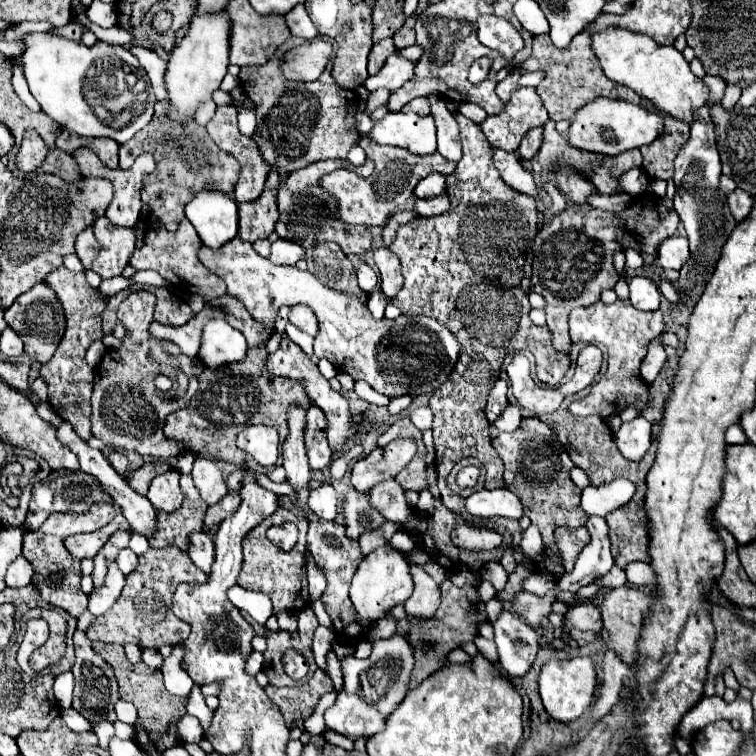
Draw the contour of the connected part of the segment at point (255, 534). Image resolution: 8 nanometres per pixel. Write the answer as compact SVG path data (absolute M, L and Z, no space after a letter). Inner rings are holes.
M278 509L272 517L268 517L262 525L258 525L256 529L252 529L250 533L246 533L244 541L242 541L242 553L244 553L244 561L242 561L242 571L238 577L238 585L250 591L262 591L272 599L274 611L300 611L308 605L308 587L306 587L306 561L304 561L304 549L306 549L306 531L308 531L308 519L302 515L294 515L292 511L286 509ZM280 519L286 521L294 521L300 529L300 539L296 543L296 547L288 553L280 551L278 547L274 547L268 539L266 539L266 531L268 527L272 527L272 523L280 523Z

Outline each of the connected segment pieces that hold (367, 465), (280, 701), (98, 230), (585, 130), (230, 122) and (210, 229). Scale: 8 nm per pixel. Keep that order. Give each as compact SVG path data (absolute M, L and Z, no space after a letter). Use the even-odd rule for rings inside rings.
M412 439L392 441L386 447L376 447L370 455L356 461L352 467L352 485L354 489L366 493L374 485L394 479L404 465L416 455L416 445Z
M320 669L310 677L310 681L306 685L302 685L302 689L298 691L298 687L274 687L274 685L266 685L266 695L280 707L284 721L290 729L298 727L302 729L304 719L308 719L314 713L316 701L320 699L320 695L332 691L332 681L326 673L322 673Z
M98 217L94 223L94 235L100 243L100 253L94 259L92 269L102 279L120 275L134 251L134 229L116 229L116 225L108 221L108 217Z
M596 99L574 113L572 125L568 129L568 145L592 153L618 155L628 149L650 145L662 133L662 125L664 121L660 115L650 113L640 105L614 101L614 99Z
M224 105L224 107L218 107L216 109L216 115L210 119L210 123L206 125L210 137L214 139L214 143L234 155L240 165L242 165L242 173L240 173L240 179L236 183L236 189L234 189L234 199L238 203L250 203L250 201L256 201L256 197L260 197L262 189L264 189L264 183L266 183L266 177L270 173L270 167L268 163L260 157L260 149L256 149L256 143L250 139L250 137L244 137L240 131L238 131L238 111L234 105Z
M200 191L184 211L206 247L218 249L238 233L238 207L230 195Z

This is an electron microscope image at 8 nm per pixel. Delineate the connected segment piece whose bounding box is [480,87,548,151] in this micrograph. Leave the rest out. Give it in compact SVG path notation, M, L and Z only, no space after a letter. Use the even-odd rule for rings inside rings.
M520 87L512 93L506 109L498 117L486 117L480 123L482 133L486 135L492 147L504 151L516 151L522 137L534 129L544 125L548 113L536 93L534 87Z

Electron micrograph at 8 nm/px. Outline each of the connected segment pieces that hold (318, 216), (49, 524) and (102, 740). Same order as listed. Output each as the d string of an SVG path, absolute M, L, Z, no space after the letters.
M332 159L332 161L316 161L304 169L298 169L296 173L290 173L288 181L280 185L280 193L278 193L278 209L280 209L280 219L276 223L276 233L282 237L282 239L288 239L288 241L296 241L300 247L308 249L310 245L314 243L320 243L320 241L334 241L340 245L340 249L346 253L346 255L358 255L358 253L366 253L370 251L372 247L372 235L368 231L368 227L364 225L346 225L342 221L336 219L336 205L334 205L334 199L318 189L318 179L324 175L324 173L330 173L334 169L350 169L354 173L358 173L360 177L368 177L372 171L374 171L374 165L370 159L366 159L364 165L360 167L354 167L348 159L340 161L340 159Z
M96 503L96 505L90 507L89 511L84 513L77 513L72 510L52 513L44 521L44 525L40 529L24 533L22 555L34 567L32 583L38 585L42 597L50 605L56 605L56 607L68 611L72 617L80 617L82 611L86 611L88 597L80 589L80 577L82 577L82 573L80 573L80 559L76 559L76 557L72 557L68 553L68 549L64 547L64 539L62 537L80 533L91 533L110 523L112 515L114 515L114 507L112 505L108 505L108 503Z
M100 721L94 725L94 733L98 737L98 747L108 751L108 741L114 737L114 727L110 721Z

